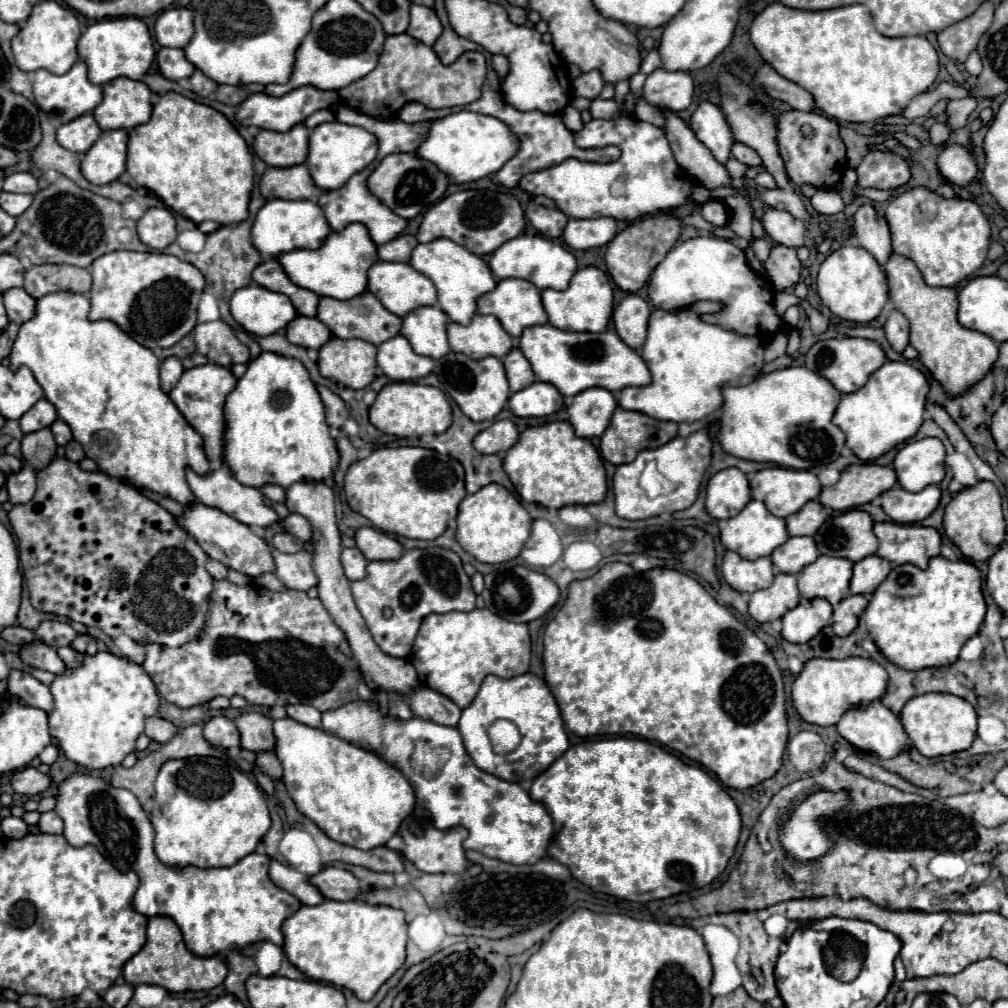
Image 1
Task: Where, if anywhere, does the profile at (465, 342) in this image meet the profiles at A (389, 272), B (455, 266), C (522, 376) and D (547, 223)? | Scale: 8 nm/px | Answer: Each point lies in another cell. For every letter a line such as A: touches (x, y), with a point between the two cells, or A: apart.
A: apart
B: touches (463, 324)
C: touches (507, 352)
D: apart

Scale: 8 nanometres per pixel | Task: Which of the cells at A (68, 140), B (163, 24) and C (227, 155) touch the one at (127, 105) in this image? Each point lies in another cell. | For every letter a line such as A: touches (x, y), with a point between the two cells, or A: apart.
A: touches (96, 121)
B: apart
C: touches (145, 122)

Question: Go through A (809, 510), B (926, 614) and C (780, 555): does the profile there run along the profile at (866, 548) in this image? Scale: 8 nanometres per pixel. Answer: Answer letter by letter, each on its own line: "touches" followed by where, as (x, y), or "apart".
A: touches (822, 524)
B: apart
C: touches (815, 544)

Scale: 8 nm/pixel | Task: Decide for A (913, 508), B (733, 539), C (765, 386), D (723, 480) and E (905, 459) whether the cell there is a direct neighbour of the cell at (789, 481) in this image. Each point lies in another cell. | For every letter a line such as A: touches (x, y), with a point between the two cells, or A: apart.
A: apart
B: touches (768, 509)
C: touches (793, 468)
D: touches (749, 488)
E: apart

